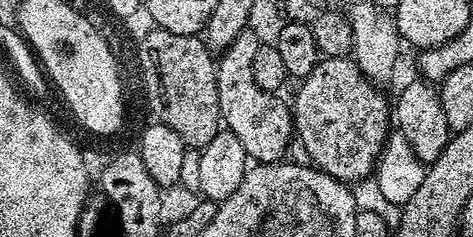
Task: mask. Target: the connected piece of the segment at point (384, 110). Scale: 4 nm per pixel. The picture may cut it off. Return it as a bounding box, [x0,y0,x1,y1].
[290,56,390,183]

